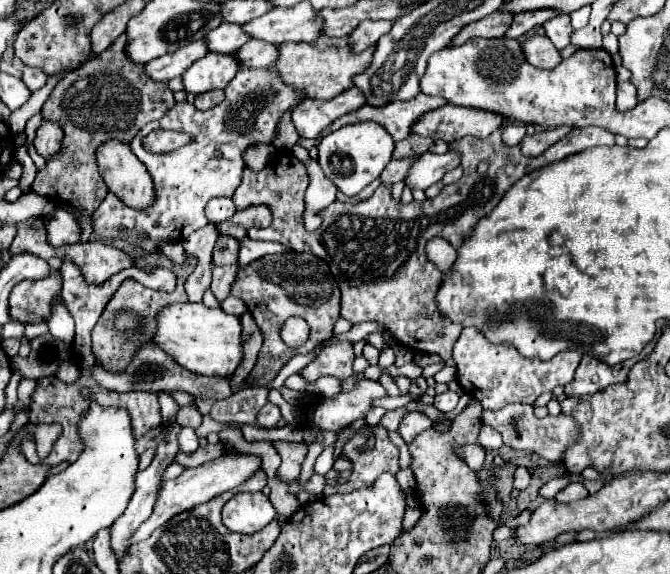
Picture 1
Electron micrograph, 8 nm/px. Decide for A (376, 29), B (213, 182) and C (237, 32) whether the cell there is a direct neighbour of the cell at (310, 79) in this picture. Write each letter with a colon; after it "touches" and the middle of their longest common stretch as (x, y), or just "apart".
A: touches (358, 51)
B: touches (289, 83)
C: apart

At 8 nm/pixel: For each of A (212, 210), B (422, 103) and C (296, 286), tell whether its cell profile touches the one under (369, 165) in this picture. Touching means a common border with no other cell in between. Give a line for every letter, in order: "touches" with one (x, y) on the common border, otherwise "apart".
A: apart
B: touches (364, 121)
C: apart

